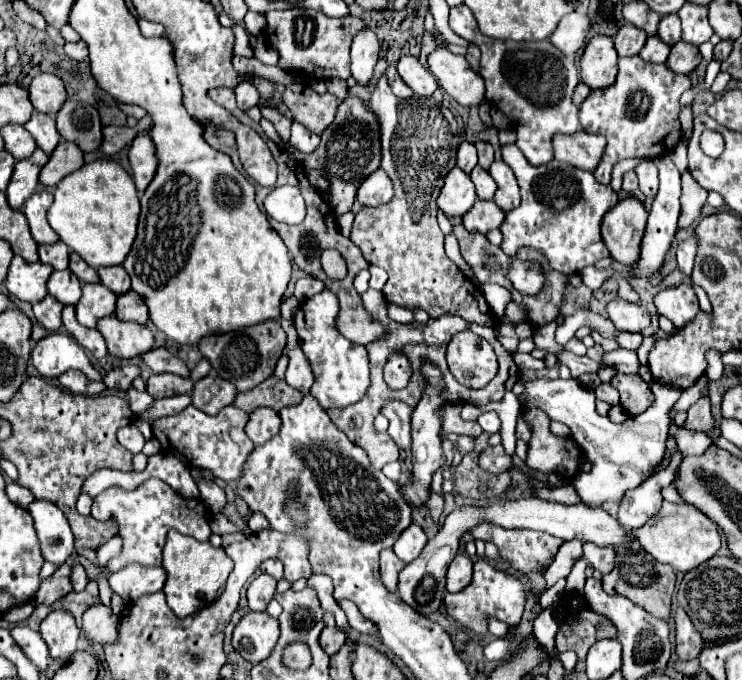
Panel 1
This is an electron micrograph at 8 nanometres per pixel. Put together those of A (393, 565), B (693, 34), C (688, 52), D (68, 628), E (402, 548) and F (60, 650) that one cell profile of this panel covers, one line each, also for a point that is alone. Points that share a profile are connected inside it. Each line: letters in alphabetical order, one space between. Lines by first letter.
A
B
C
D F
E

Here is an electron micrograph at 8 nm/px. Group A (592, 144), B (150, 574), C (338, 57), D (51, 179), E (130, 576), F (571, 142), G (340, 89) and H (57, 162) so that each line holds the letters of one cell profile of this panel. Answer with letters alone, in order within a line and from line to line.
A F
B E
C
D H
G

